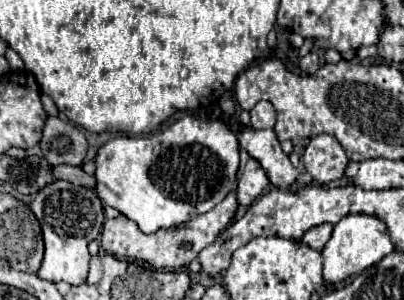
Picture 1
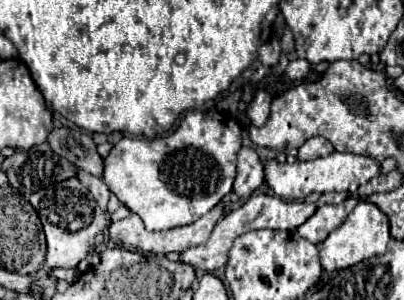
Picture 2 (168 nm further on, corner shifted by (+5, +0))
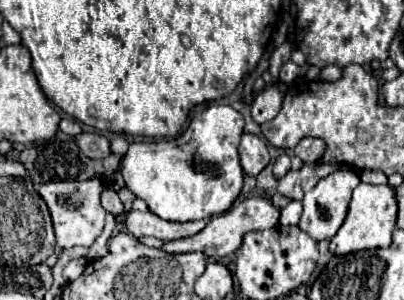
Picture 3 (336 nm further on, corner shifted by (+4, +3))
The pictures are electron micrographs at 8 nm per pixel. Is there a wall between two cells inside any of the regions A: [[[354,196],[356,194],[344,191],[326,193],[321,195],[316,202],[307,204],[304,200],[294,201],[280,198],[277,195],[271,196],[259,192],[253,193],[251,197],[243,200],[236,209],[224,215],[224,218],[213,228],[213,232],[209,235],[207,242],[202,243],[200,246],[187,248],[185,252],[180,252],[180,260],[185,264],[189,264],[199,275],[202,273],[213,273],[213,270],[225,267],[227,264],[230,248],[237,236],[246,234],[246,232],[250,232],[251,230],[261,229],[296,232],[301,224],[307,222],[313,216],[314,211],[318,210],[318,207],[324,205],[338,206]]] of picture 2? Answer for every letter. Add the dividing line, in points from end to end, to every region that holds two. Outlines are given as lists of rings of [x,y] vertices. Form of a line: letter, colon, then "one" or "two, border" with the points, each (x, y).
A: one

